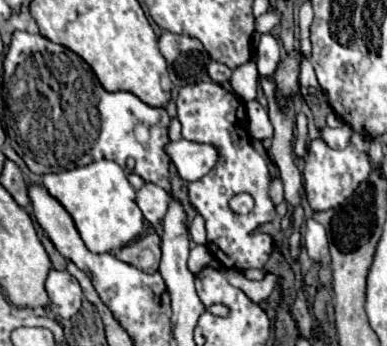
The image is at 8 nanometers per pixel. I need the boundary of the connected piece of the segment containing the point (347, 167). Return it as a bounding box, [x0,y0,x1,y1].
[303,138,371,212]

